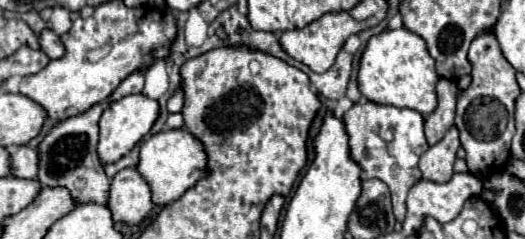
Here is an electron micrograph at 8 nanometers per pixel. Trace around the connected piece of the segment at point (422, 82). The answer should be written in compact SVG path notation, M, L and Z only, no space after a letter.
M405 28L385 30L373 36L367 42L359 60L359 74L357 74L359 92L375 104L411 108L427 116L437 108L437 92L435 92L437 80L439 76L435 72L435 62L427 52L425 40Z

